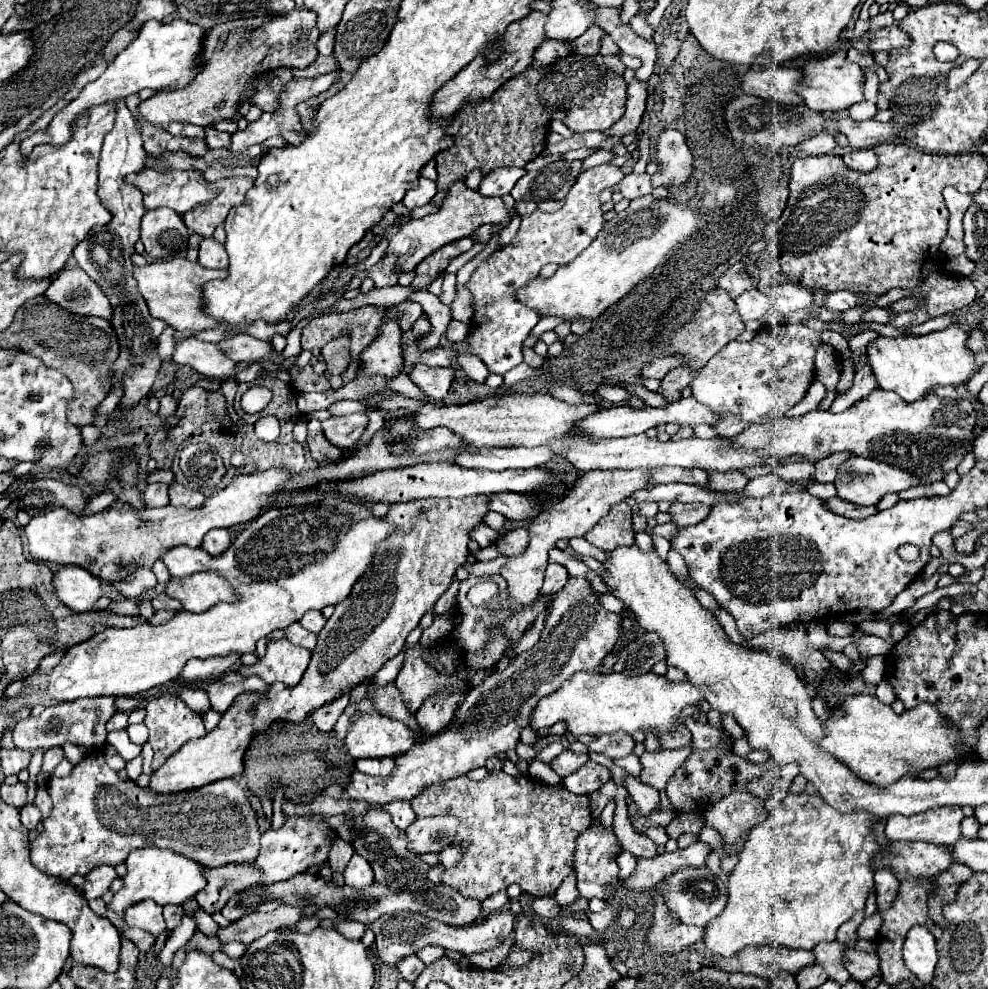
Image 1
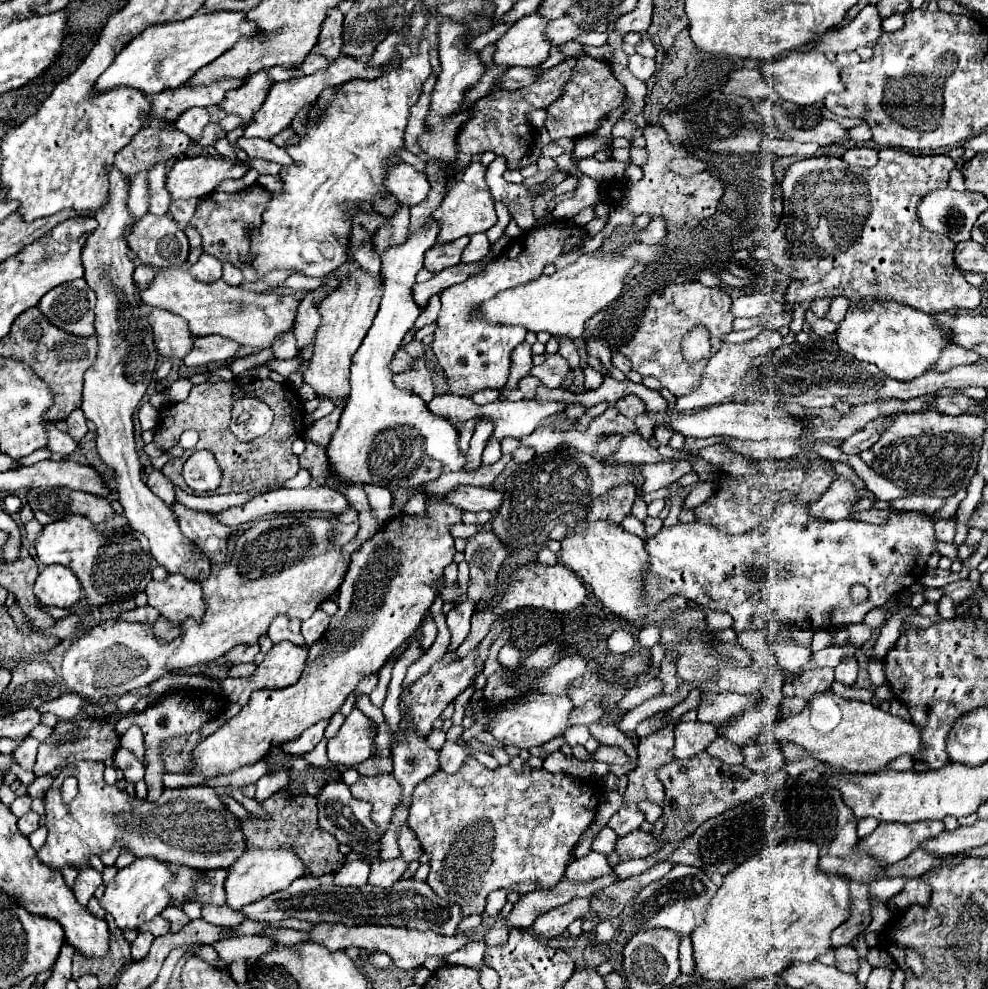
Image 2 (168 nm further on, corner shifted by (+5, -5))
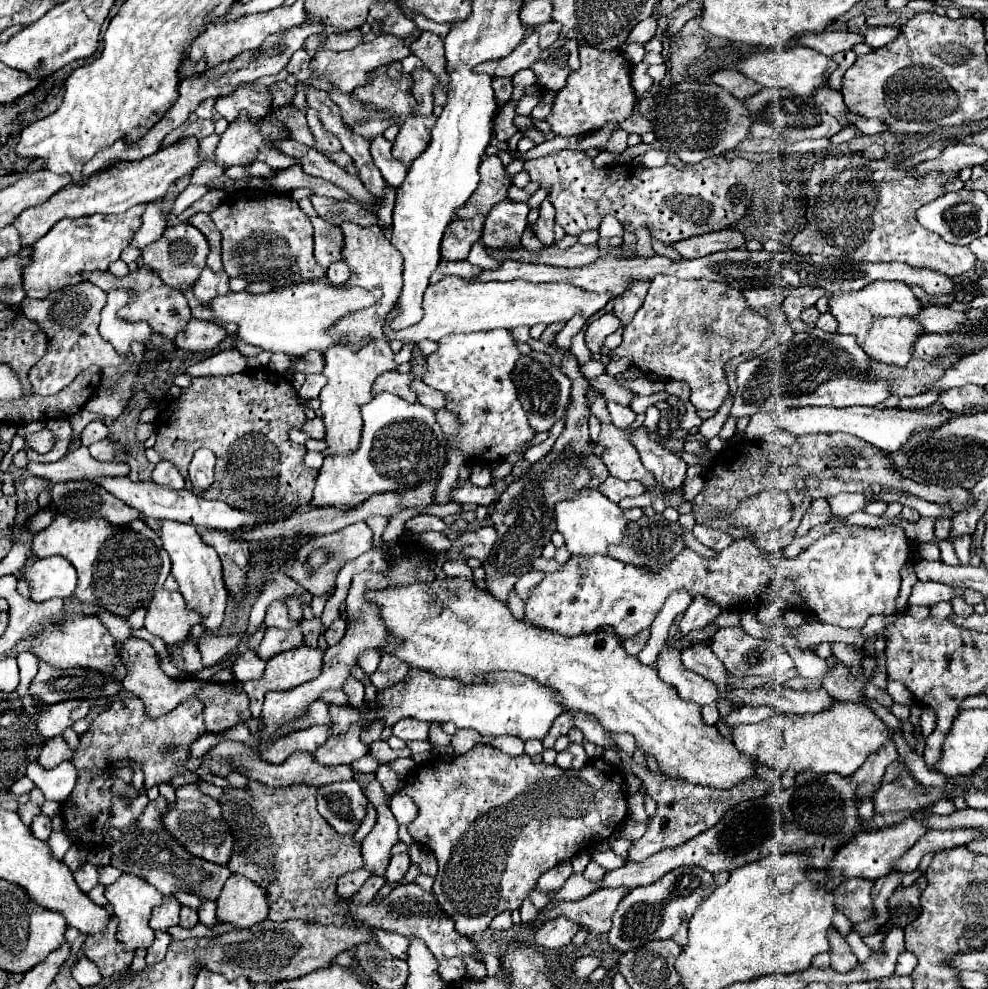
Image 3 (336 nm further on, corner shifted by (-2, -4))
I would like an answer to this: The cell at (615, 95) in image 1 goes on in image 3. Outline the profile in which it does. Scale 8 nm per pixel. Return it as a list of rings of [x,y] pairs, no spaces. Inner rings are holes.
[[[580,48],[580,68],[572,72],[566,80],[566,86],[556,92],[552,112],[544,120],[558,136],[582,136],[600,130],[608,122],[624,122],[628,116],[632,116],[636,104],[636,94],[630,84],[630,70],[632,64],[620,52]]]

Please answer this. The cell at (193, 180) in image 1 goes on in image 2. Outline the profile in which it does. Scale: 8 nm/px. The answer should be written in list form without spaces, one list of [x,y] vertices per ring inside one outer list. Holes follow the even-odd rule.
[[[217,155],[183,157],[173,165],[171,173],[167,175],[165,187],[171,195],[171,201],[205,197],[213,193],[221,181],[241,179],[245,173],[247,167],[237,165],[229,159],[219,159]]]

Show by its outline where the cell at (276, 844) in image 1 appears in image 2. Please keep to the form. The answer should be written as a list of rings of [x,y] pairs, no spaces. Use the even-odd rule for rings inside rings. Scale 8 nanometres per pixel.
[[[287,847],[279,849],[247,849],[235,865],[231,865],[227,881],[225,881],[225,891],[227,891],[227,905],[233,909],[241,909],[243,905],[249,905],[261,897],[267,897],[275,891],[285,889],[293,879],[303,877],[307,873],[307,867],[291,853]]]

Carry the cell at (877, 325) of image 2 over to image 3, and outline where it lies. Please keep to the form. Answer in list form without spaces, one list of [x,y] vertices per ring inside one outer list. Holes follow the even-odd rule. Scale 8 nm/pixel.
[[[876,280],[858,292],[834,294],[828,298],[832,316],[838,320],[838,334],[856,336],[858,346],[874,360],[906,366],[912,356],[916,338],[922,334],[922,326],[912,318],[918,314],[922,304],[904,282]]]

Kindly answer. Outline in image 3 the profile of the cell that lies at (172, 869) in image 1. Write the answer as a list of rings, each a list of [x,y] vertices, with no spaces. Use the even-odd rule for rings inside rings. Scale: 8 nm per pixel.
[[[122,874],[114,884],[106,886],[106,900],[114,906],[114,914],[118,916],[118,932],[116,932],[116,940],[120,944],[124,944],[124,948],[128,952],[134,952],[138,948],[148,948],[152,942],[154,942],[154,930],[150,928],[148,924],[148,916],[152,912],[152,908],[156,904],[162,904],[164,896],[154,888],[150,886],[148,882],[144,882],[142,878],[138,876],[132,876],[132,874]]]

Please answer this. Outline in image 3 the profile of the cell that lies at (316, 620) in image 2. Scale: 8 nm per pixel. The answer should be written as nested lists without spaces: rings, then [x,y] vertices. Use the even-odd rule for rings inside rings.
[[[342,618],[334,620],[334,624],[332,624],[332,626],[328,628],[328,632],[326,632],[326,642],[328,642],[330,646],[338,644],[338,640],[342,640],[344,632],[346,632],[346,622],[344,622]]]

